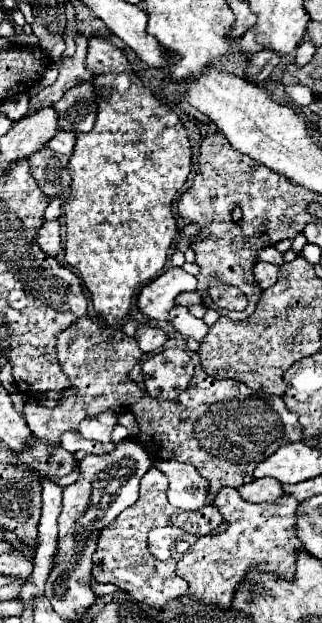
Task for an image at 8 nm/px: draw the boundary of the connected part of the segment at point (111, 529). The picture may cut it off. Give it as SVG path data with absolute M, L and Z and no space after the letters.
M148 469L148 473L140 481L140 499L136 505L124 509L120 517L116 517L108 527L104 527L98 535L96 541L96 553L94 553L94 567L92 575L98 583L114 583L122 591L128 591L136 601L146 603L150 607L164 607L166 603L182 597L188 589L186 581L180 581L176 577L176 561L158 561L150 551L148 551L148 531L152 527L180 527L184 531L192 531L194 535L208 535L212 529L216 529L222 523L220 511L216 507L202 507L198 511L182 511L176 509L168 503L166 497L168 489L168 479L164 477L162 471Z

